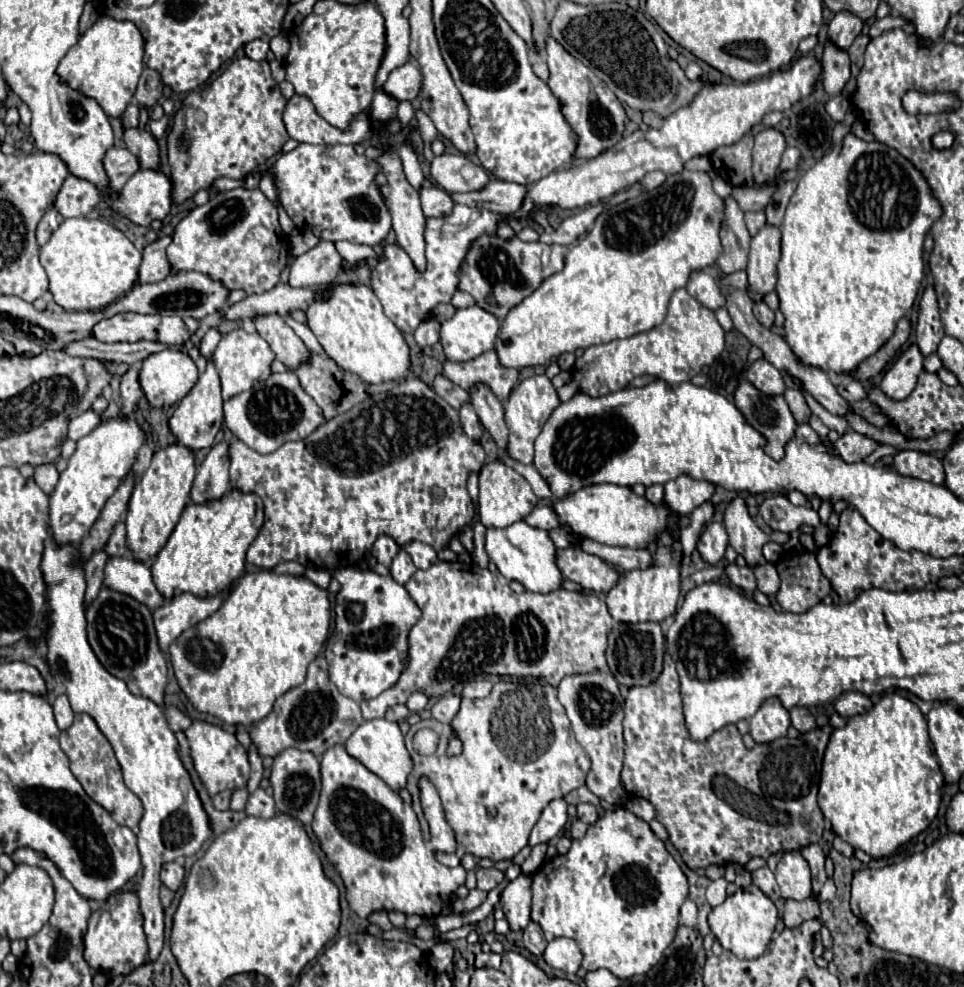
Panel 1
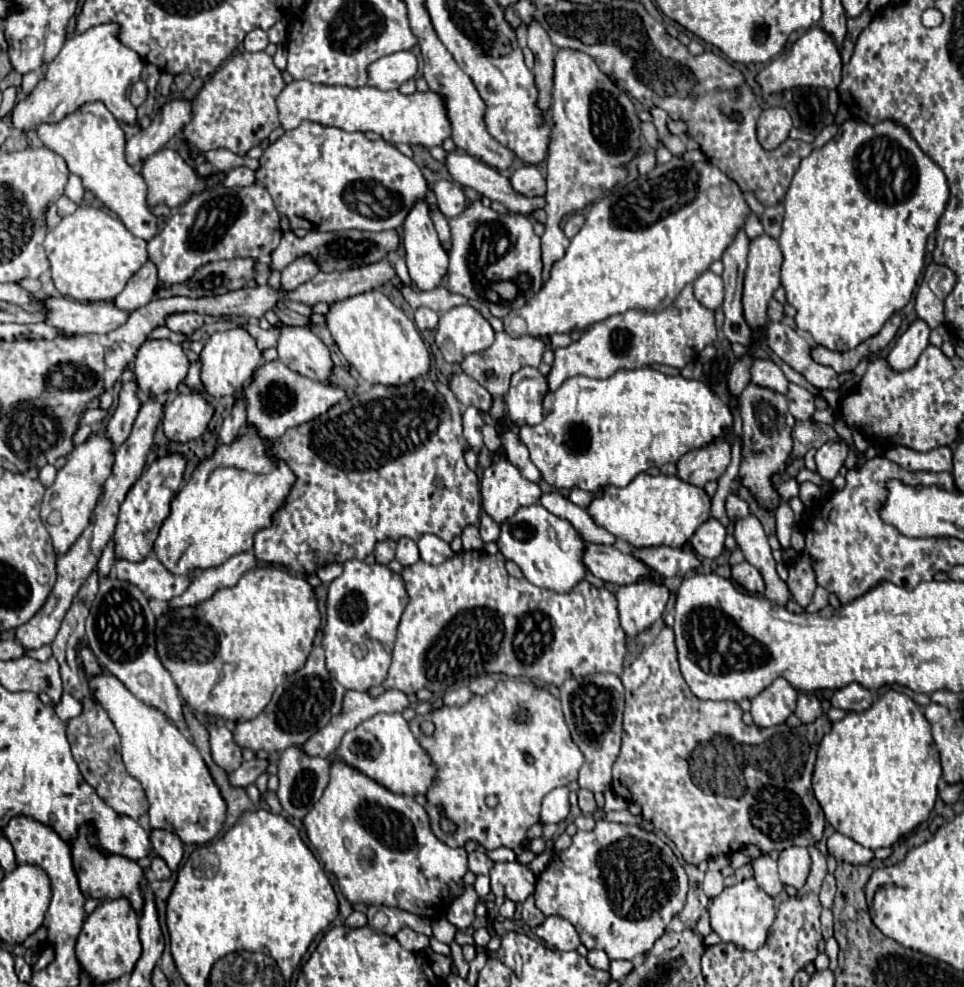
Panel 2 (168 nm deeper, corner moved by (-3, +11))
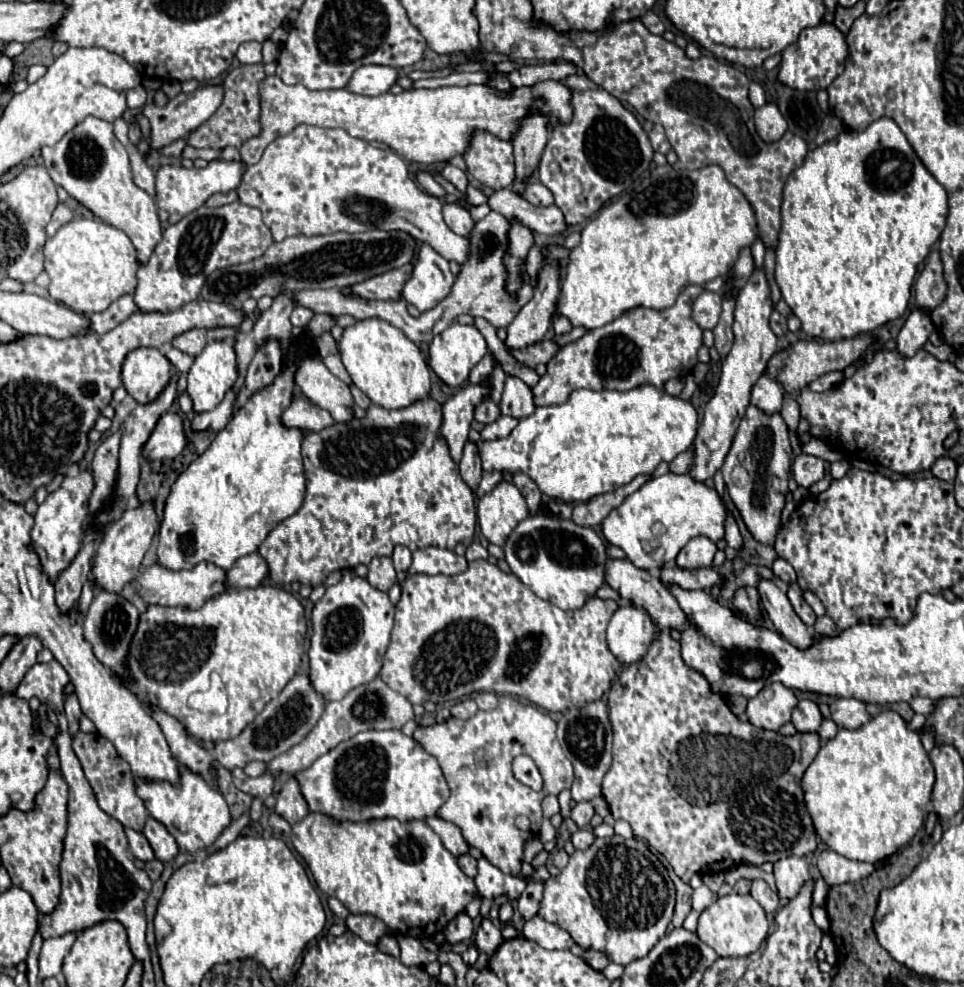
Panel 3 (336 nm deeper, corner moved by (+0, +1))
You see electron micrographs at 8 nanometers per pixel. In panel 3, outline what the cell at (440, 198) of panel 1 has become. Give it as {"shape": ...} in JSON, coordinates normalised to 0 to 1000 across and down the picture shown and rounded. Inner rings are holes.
{"shape":[[[462,206],[460,208],[460,222],[462,222],[462,226],[466,228],[468,234],[472,234],[474,238],[480,238],[480,240],[487,240],[489,232],[493,228],[487,214],[482,214],[480,210],[476,210],[472,206]]]}

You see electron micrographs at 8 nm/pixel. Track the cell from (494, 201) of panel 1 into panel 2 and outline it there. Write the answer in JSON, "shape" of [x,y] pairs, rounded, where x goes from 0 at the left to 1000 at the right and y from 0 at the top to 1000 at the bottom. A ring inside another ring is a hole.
{"shape":[[[544,167],[529,177],[529,187],[544,200],[562,200],[566,196],[566,183],[554,167]]]}

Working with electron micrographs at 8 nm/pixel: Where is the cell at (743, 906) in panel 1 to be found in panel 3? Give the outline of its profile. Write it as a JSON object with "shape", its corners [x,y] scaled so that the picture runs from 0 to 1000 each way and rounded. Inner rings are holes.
{"shape":[[[756,905],[738,915],[727,927],[723,935],[723,947],[729,955],[733,955],[746,970],[773,970],[787,961],[791,951],[796,949],[798,933],[794,929],[791,919],[779,907]]]}

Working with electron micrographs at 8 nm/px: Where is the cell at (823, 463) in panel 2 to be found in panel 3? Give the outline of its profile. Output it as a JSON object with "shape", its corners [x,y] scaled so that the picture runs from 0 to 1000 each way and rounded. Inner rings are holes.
{"shape":[[[831,459],[823,467],[823,485],[831,493],[841,493],[845,487],[854,483],[854,477],[856,477],[856,467],[850,463]]]}

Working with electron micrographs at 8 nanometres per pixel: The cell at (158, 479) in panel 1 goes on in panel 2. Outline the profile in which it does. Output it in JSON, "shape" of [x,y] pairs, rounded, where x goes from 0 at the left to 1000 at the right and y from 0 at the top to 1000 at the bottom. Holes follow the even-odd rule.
{"shape":[[[174,459],[170,463],[164,463],[158,471],[151,473],[151,477],[137,491],[124,514],[124,524],[118,540],[120,564],[131,564],[133,568],[147,568],[147,564],[156,562],[164,538],[176,522],[176,510],[185,502],[191,489],[191,477],[193,477],[193,463],[187,459]]]}

